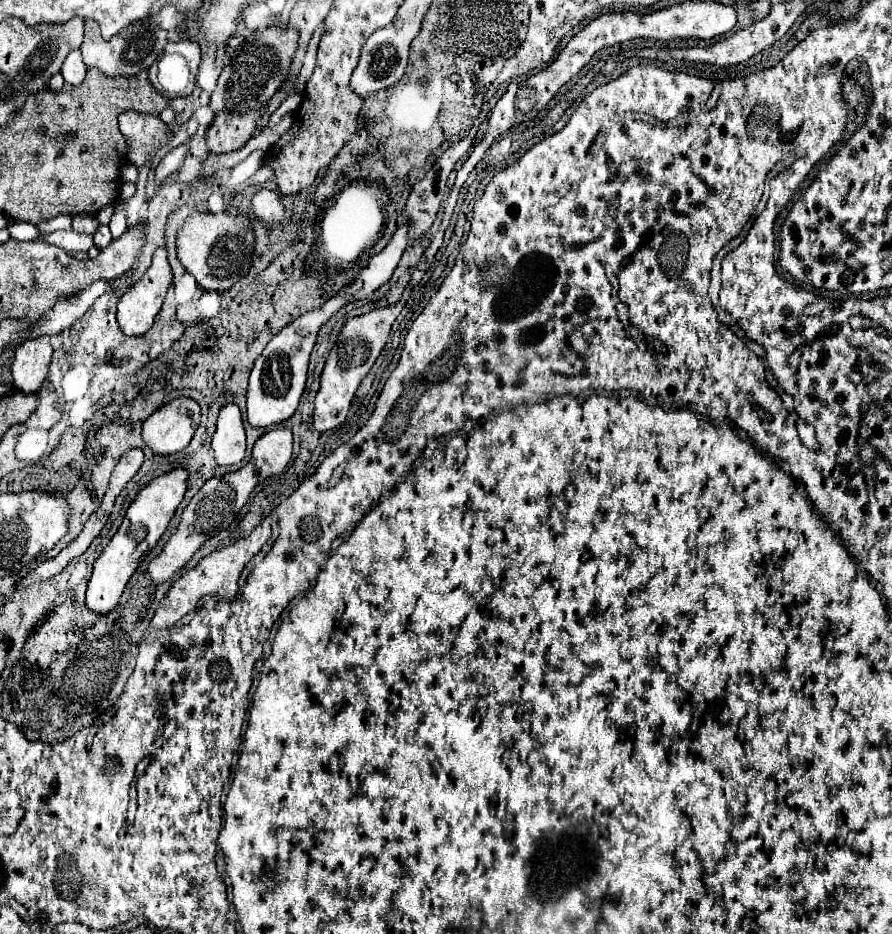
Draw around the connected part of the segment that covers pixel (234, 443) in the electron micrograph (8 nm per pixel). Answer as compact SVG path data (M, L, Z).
M227 404L221 408L211 448L217 464L221 466L239 464L245 458L245 428L241 412L235 404Z

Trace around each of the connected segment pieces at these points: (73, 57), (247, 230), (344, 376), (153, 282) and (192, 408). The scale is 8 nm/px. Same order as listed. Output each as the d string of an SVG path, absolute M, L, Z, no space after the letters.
M73 50L73 52L65 58L63 68L61 68L61 74L63 74L65 82L67 82L67 84L71 84L71 86L79 86L79 84L85 80L87 68L83 66L81 52L79 52L79 50Z
M195 212L177 230L177 256L179 262L191 272L203 290L225 292L241 280L253 262L255 236L247 214L231 212Z
M397 302L397 304L387 306L387 308L375 308L369 314L351 318L343 326L341 334L337 336L335 346L329 352L329 358L327 358L323 374L321 374L321 388L319 388L317 396L315 396L313 428L317 432L333 430L333 428L337 428L339 424L345 422L349 406L351 406L351 400L353 400L361 380L367 376L367 372L375 364L377 356L381 354L381 350L383 350L383 346L385 346L385 342L389 338L391 326L393 326L395 318L399 316L401 308L403 308L403 302Z
M159 248L153 254L153 264L143 274L143 278L137 284L133 284L119 298L119 304L117 304L117 322L119 322L119 328L123 330L123 334L127 334L127 336L143 336L143 334L147 334L151 330L151 326L155 322L155 316L159 314L159 310L163 306L163 300L165 300L167 288L171 286L171 280L173 280L173 274L171 274L171 264L167 260L167 250Z
M171 400L143 422L143 440L155 454L179 454L189 446L199 420L201 410L195 400Z

